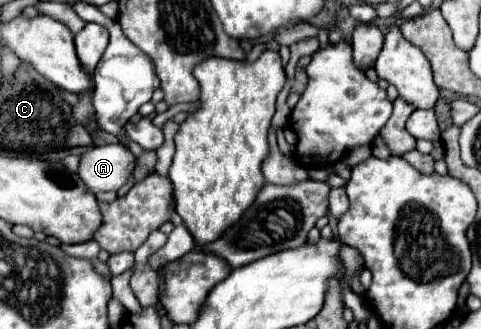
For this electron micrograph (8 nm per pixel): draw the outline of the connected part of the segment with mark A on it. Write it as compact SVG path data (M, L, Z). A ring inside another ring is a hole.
M123 144L91 146L81 156L79 176L85 186L97 194L107 190L119 190L135 170L135 156Z

